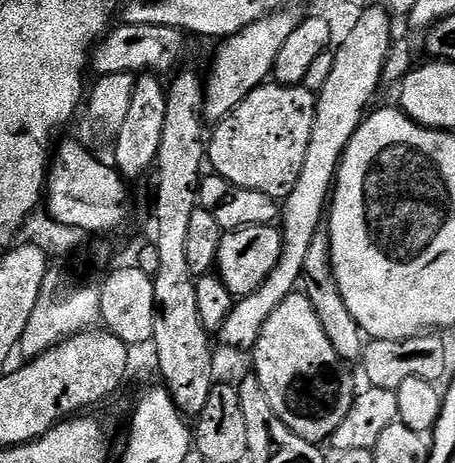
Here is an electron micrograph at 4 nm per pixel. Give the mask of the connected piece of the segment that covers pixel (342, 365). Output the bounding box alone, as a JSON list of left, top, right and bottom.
[253,292,357,444]

